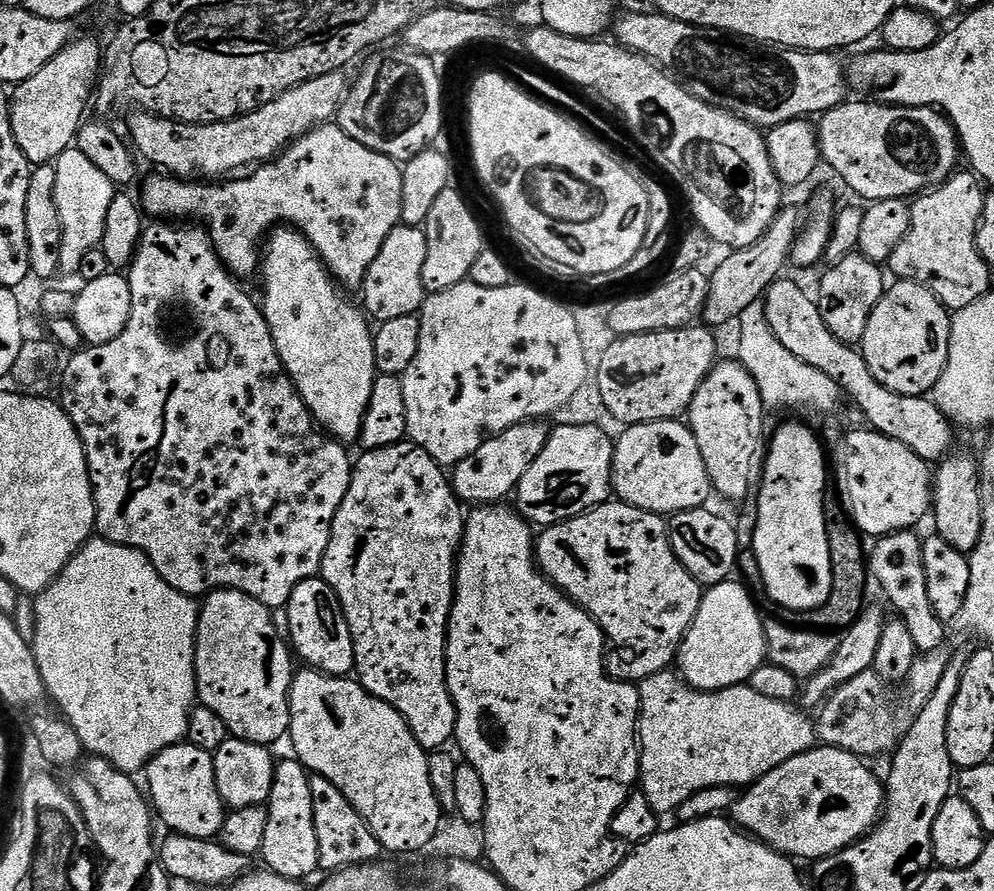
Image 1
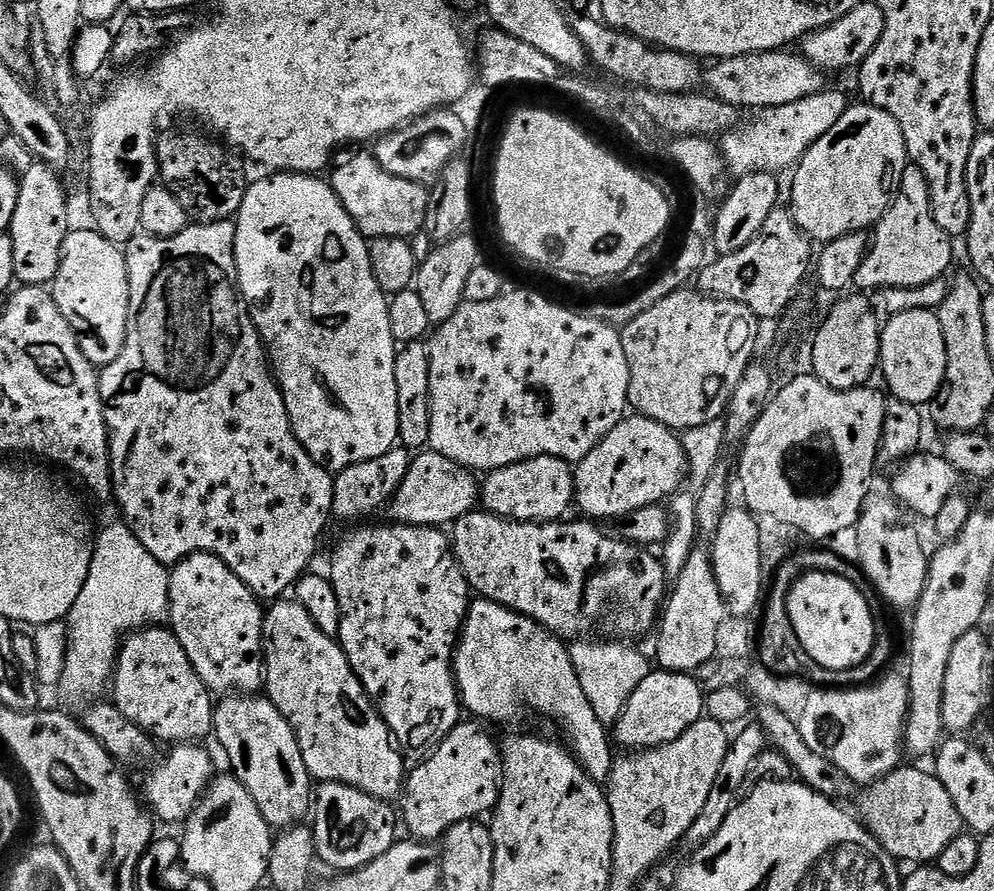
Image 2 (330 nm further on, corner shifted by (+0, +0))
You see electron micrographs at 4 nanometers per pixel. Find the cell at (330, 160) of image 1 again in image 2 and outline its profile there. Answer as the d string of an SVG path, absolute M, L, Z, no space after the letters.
M360 152L331 169L330 183L334 194L342 202L346 214L365 238L378 236L412 237L424 231L429 189L406 178L398 178L382 166L375 155Z

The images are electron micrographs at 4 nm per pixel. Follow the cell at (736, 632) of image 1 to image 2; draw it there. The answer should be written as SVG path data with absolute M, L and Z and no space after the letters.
M655 671L639 677L640 685L637 688L635 685L628 693L628 707L623 708L614 721L614 740L624 747L621 749L647 750L674 742L705 715L706 693L695 675Z

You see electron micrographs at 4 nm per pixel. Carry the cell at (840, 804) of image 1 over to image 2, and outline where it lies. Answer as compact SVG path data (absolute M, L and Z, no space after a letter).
M901 766L888 772L882 779L874 784L867 785L864 801L860 804L859 815L862 823L881 846L897 861L913 860L911 863L916 866L925 862L935 862L942 850L954 842L954 838L962 835L962 821L954 802L950 802L950 794L946 794L946 786L931 771L923 772L920 768L907 768Z

